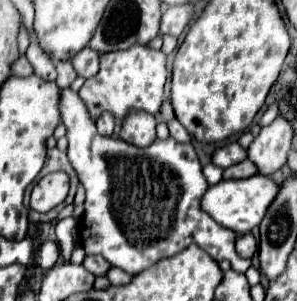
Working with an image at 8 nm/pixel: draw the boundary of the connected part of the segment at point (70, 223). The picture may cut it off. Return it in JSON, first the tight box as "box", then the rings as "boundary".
{"box":[56,216,76,262],"boundary":[[[72,216],[64,218],[56,224],[56,240],[62,250],[62,262],[70,262],[70,254],[74,250],[74,238],[72,238],[74,228],[76,228],[76,220]]]}

